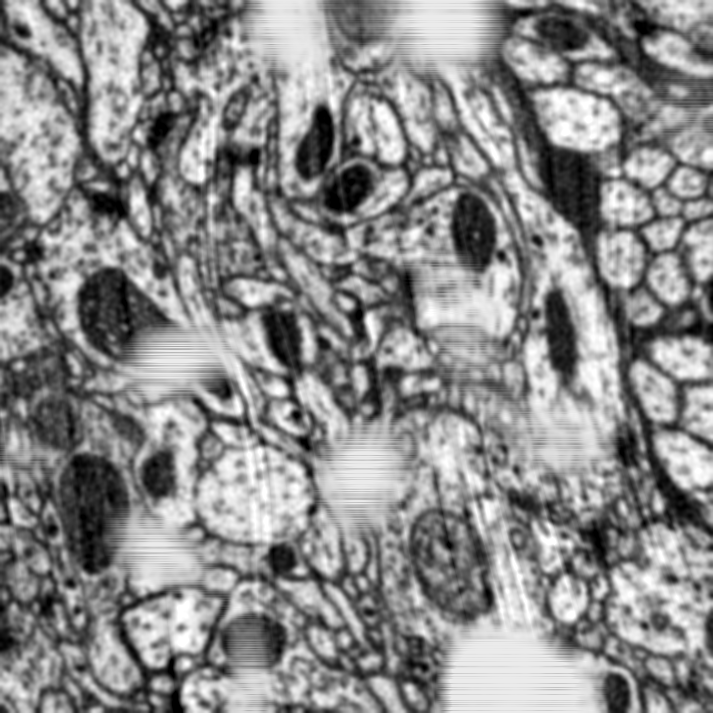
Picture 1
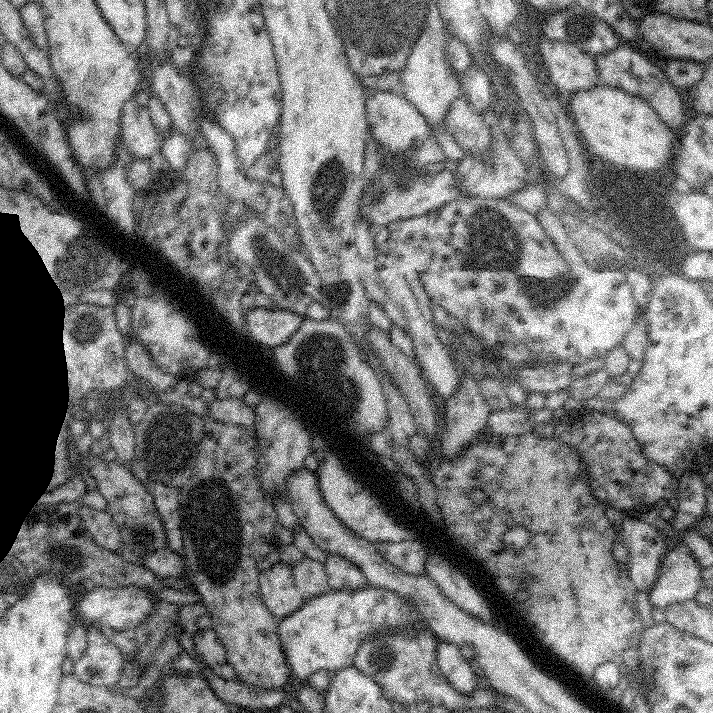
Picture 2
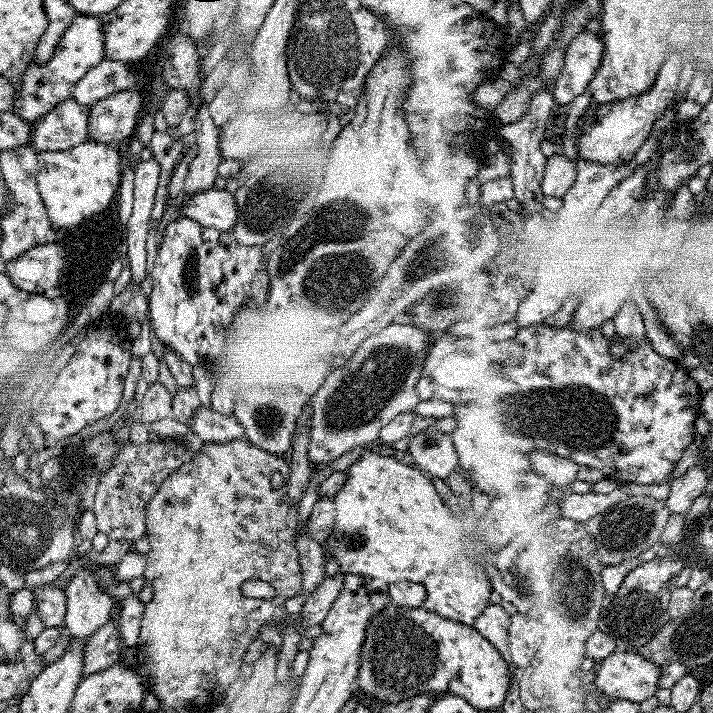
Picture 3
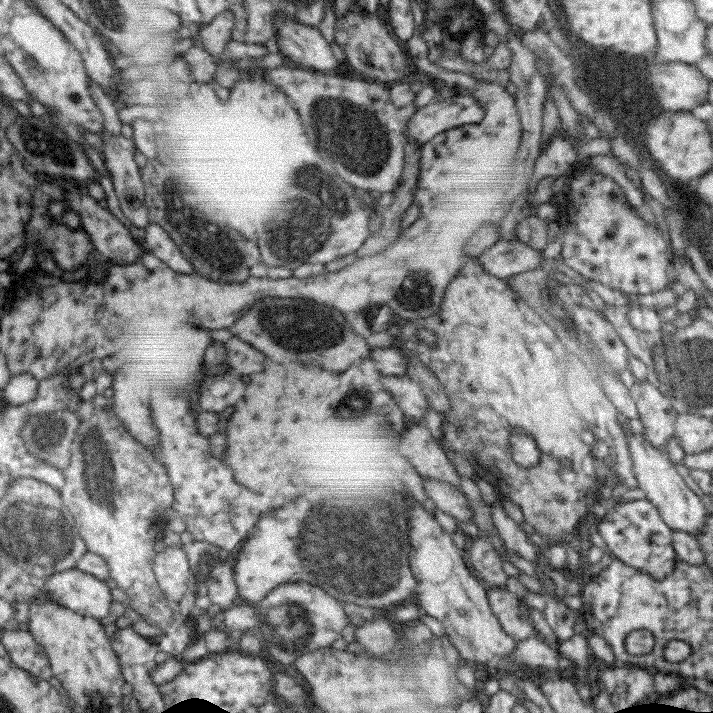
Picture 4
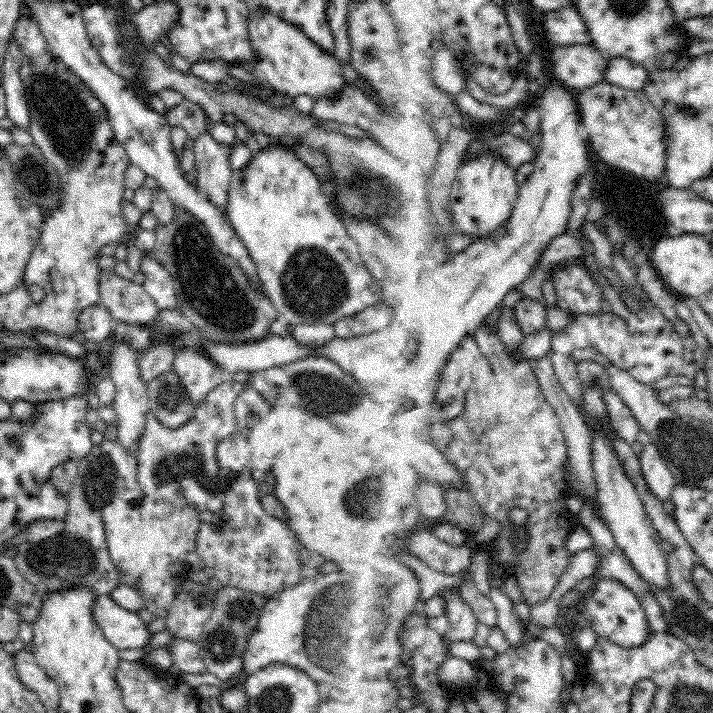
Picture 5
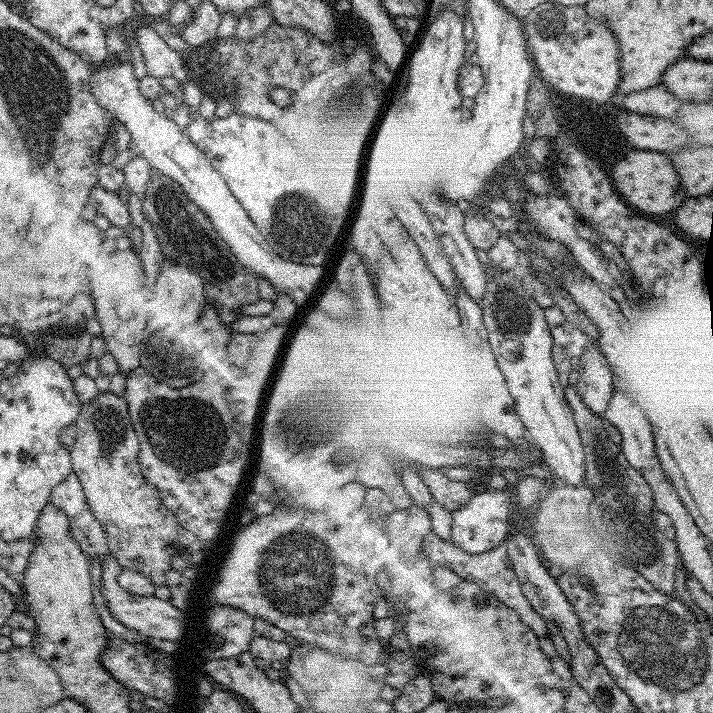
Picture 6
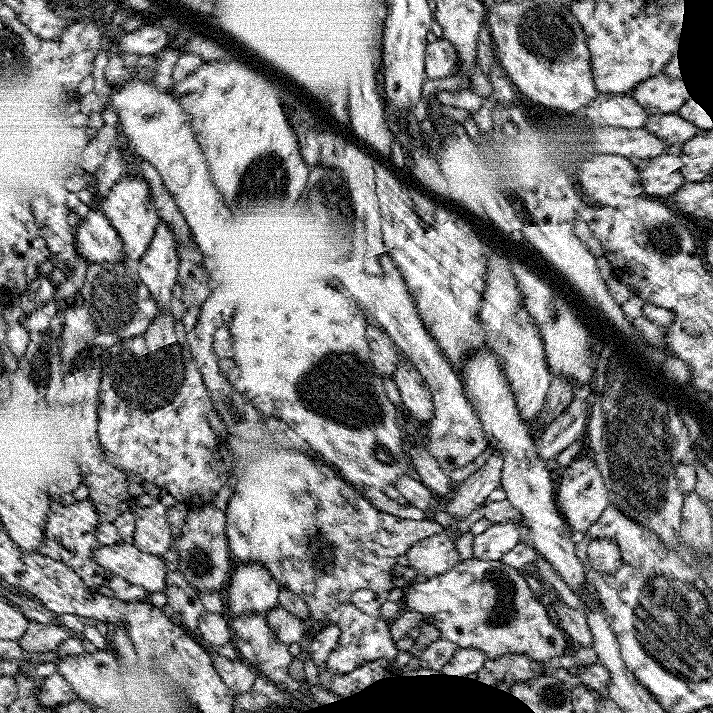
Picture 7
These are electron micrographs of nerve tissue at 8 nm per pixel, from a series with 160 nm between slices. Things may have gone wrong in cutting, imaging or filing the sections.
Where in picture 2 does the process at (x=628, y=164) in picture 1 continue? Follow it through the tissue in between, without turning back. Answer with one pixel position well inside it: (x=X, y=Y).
(x=708, y=145)

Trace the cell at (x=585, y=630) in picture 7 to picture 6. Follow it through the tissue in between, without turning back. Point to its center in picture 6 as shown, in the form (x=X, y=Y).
(x=490, y=571)

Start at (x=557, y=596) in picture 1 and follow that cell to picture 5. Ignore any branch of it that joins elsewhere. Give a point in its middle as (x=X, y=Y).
(x=661, y=482)

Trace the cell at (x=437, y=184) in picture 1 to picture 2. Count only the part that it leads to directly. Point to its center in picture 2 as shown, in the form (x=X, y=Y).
(x=476, y=180)

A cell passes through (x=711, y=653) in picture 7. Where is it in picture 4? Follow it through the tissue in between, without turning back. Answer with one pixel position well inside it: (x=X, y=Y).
(x=687, y=606)

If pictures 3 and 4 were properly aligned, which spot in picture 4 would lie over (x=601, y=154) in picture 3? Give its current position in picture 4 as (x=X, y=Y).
(x=58, y=71)

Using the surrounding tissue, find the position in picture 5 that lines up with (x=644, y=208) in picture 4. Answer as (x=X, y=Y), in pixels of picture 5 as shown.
(x=635, y=318)

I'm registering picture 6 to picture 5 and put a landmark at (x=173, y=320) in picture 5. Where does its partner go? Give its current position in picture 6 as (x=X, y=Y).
(x=156, y=272)

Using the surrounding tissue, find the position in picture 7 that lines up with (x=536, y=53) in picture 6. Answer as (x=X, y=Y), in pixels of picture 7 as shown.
(x=491, y=48)

